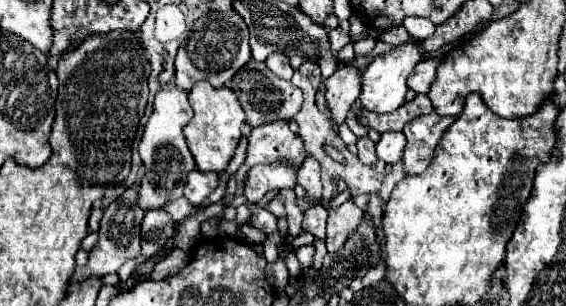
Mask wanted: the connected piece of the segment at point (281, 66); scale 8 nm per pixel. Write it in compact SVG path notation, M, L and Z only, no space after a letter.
M282 53L270 55L270 57L266 59L266 67L268 67L274 75L278 75L280 79L286 79L286 81L290 81L290 77L292 77L292 73L294 73L294 69L292 69L290 63L288 63L288 57L282 55Z

